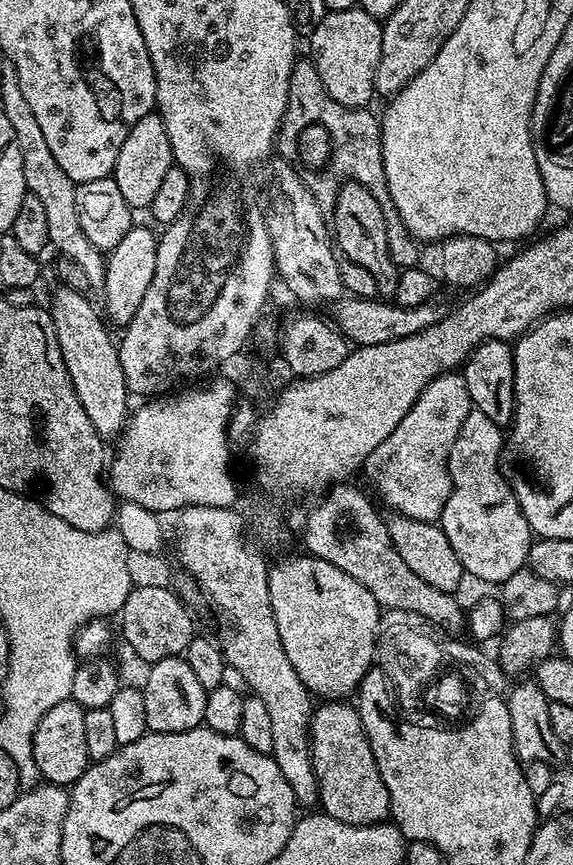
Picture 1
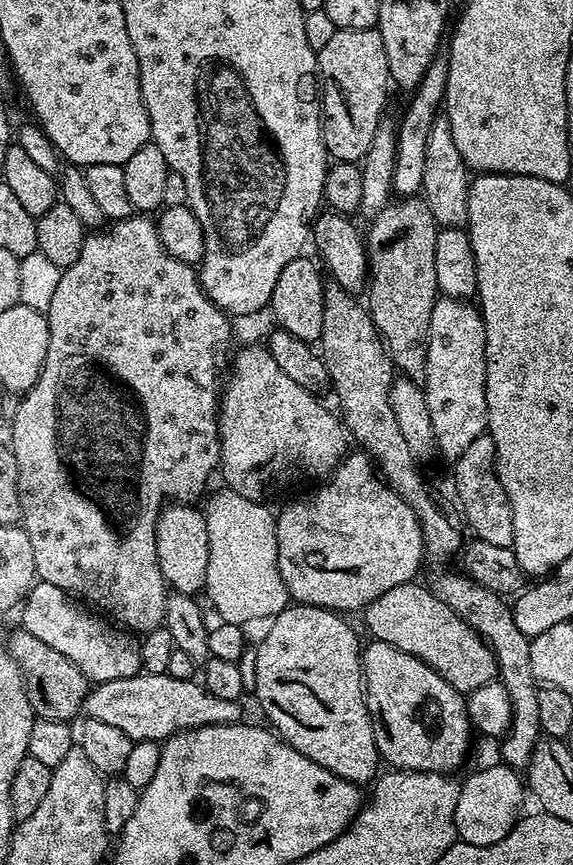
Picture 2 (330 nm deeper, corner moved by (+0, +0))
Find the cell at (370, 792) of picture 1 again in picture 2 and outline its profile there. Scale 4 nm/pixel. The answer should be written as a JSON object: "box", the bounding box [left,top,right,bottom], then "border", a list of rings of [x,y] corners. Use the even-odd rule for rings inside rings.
{"box":[254,606,382,786],"border":[[[289,606],[284,611],[278,613],[277,616],[267,625],[268,633],[260,640],[260,645],[255,645],[257,654],[257,678],[258,686],[254,693],[254,699],[260,703],[262,711],[268,715],[267,723],[271,725],[277,736],[284,740],[294,750],[298,750],[298,754],[306,754],[306,758],[310,758],[310,762],[318,762],[318,766],[322,766],[326,770],[330,770],[330,774],[334,774],[338,778],[350,781],[351,784],[357,786],[371,785],[377,779],[378,773],[382,768],[380,751],[374,742],[374,734],[372,733],[372,719],[368,713],[368,697],[364,695],[364,674],[362,671],[362,643],[356,637],[356,632],[347,624],[345,617],[339,612],[332,612],[329,608],[310,608],[307,606]]]}

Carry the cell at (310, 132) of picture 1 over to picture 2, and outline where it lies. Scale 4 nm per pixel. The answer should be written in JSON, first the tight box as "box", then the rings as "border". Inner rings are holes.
{"box":[366,198,438,382],"border":[[[408,198],[403,202],[392,202],[371,221],[369,232],[366,232],[366,247],[368,249],[368,265],[373,275],[366,288],[366,307],[372,314],[372,319],[379,325],[380,335],[386,341],[386,351],[393,365],[400,368],[405,377],[417,382],[424,379],[426,354],[428,353],[428,327],[430,314],[438,299],[436,275],[434,274],[434,242],[438,225],[434,214],[430,214],[428,204],[422,198]]]}

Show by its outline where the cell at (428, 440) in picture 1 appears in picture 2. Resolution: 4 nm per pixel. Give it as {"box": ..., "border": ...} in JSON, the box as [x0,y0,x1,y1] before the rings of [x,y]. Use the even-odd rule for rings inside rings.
{"box":[422,298,488,462],"border":[[[460,298],[437,299],[434,310],[430,314],[430,326],[428,327],[428,353],[426,354],[426,366],[424,367],[424,379],[422,381],[426,406],[430,406],[430,422],[434,422],[434,434],[436,435],[436,447],[439,455],[445,456],[448,462],[454,462],[474,442],[474,438],[485,435],[488,426],[488,407],[486,406],[486,330],[484,329],[484,317],[475,303],[465,302]]]}

